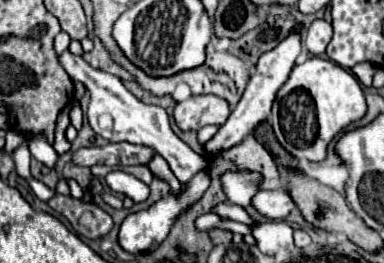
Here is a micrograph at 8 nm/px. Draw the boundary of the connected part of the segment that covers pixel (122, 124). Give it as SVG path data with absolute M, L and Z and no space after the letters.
M68 49L60 55L60 63L66 69L66 73L72 77L72 81L80 81L90 91L90 105L88 105L88 121L96 135L104 137L110 143L134 143L134 145L148 145L154 149L154 153L162 155L178 181L186 185L200 169L206 167L206 161L202 155L196 155L184 141L180 141L174 131L170 129L168 115L158 105L146 105L140 99L136 99L124 83L110 73L104 73L100 69L94 69L88 65L82 57L72 55Z

